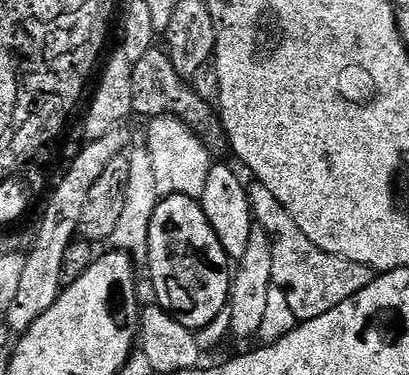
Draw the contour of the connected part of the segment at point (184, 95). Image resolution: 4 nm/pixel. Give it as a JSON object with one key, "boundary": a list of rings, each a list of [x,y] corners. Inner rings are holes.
{"boundary":[[[153,46],[139,58],[137,63],[132,65],[130,78],[131,111],[135,116],[145,116],[144,118],[149,120],[157,117],[177,118],[203,141],[203,145],[209,151],[217,152],[221,148],[224,149],[223,124],[219,121],[214,105],[212,103],[210,105],[188,86],[190,86],[188,81],[173,68],[170,55]]]}

